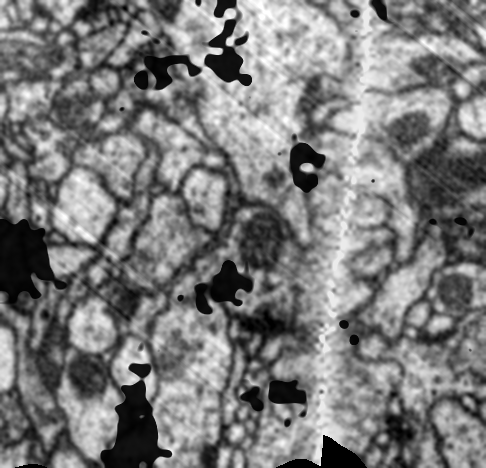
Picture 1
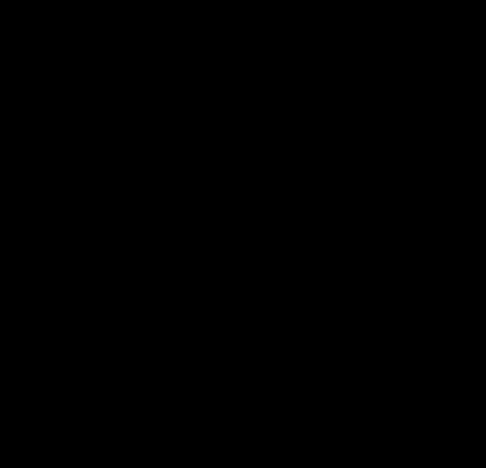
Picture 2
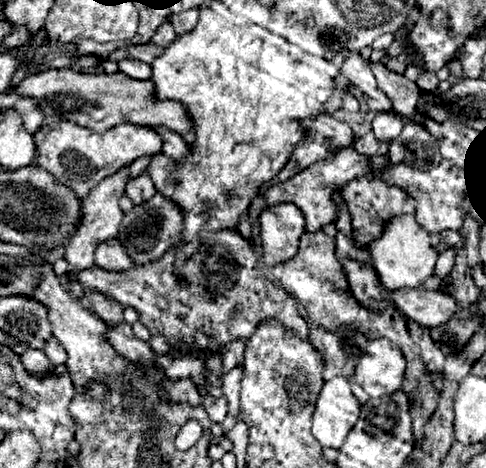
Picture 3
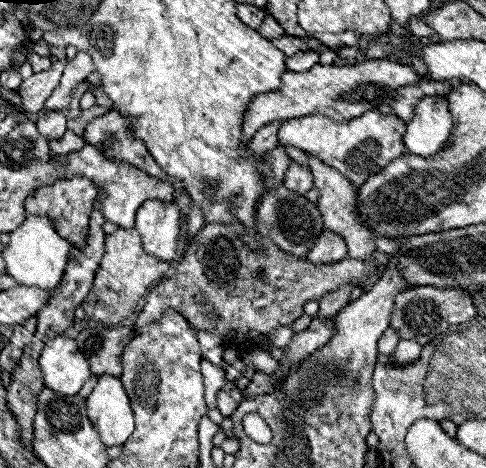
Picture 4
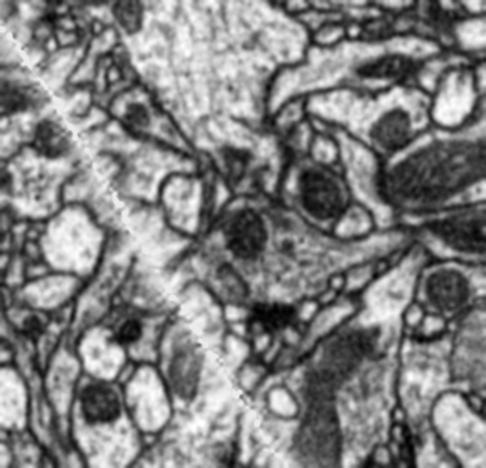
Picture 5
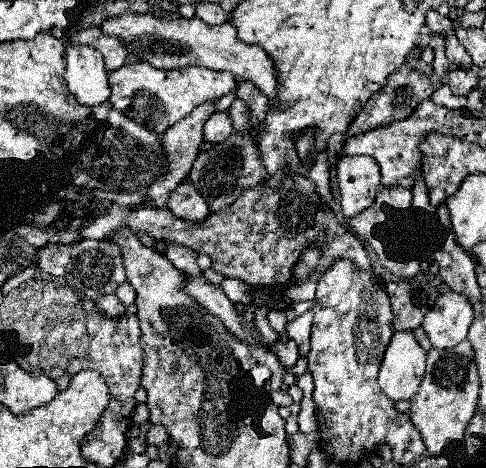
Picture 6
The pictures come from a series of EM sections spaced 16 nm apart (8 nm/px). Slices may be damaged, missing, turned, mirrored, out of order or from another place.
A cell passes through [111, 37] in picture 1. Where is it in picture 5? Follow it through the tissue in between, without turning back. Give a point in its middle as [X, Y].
[59, 66]

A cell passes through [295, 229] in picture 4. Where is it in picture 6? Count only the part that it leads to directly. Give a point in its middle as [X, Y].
[220, 175]

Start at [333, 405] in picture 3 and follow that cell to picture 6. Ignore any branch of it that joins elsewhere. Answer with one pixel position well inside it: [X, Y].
[402, 368]

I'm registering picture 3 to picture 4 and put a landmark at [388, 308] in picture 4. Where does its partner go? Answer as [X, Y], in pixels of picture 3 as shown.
[54, 318]

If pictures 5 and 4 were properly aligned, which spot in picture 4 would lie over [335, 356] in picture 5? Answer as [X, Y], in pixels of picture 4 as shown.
[309, 382]

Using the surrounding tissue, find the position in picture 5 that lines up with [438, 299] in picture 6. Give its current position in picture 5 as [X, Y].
[111, 331]

